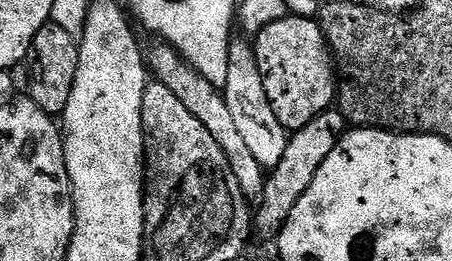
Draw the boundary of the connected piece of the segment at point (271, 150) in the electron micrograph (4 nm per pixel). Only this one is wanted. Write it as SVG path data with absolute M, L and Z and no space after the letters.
M232 41L227 48L227 63L229 76L225 76L225 84L221 88L222 96L227 101L230 115L233 116L242 139L253 152L254 159L263 166L264 171L269 172L277 164L281 164L281 156L285 156L289 132L277 120L277 112L273 112L273 104L269 104L269 96L265 96L265 84L257 68L252 43Z

